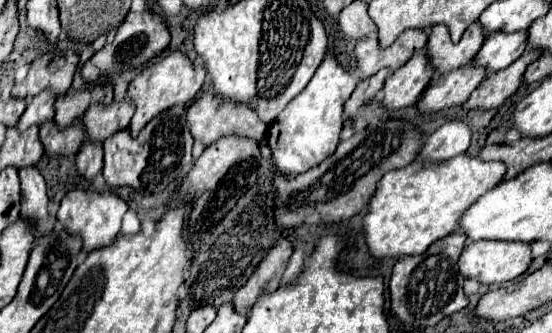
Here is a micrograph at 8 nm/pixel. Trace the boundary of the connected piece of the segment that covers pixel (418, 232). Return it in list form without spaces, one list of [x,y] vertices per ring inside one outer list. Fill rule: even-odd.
[[[458,154],[444,162],[416,160],[406,168],[386,172],[368,204],[364,234],[374,256],[412,256],[426,252],[436,240],[456,232],[462,214],[506,174],[506,164],[484,162]]]

